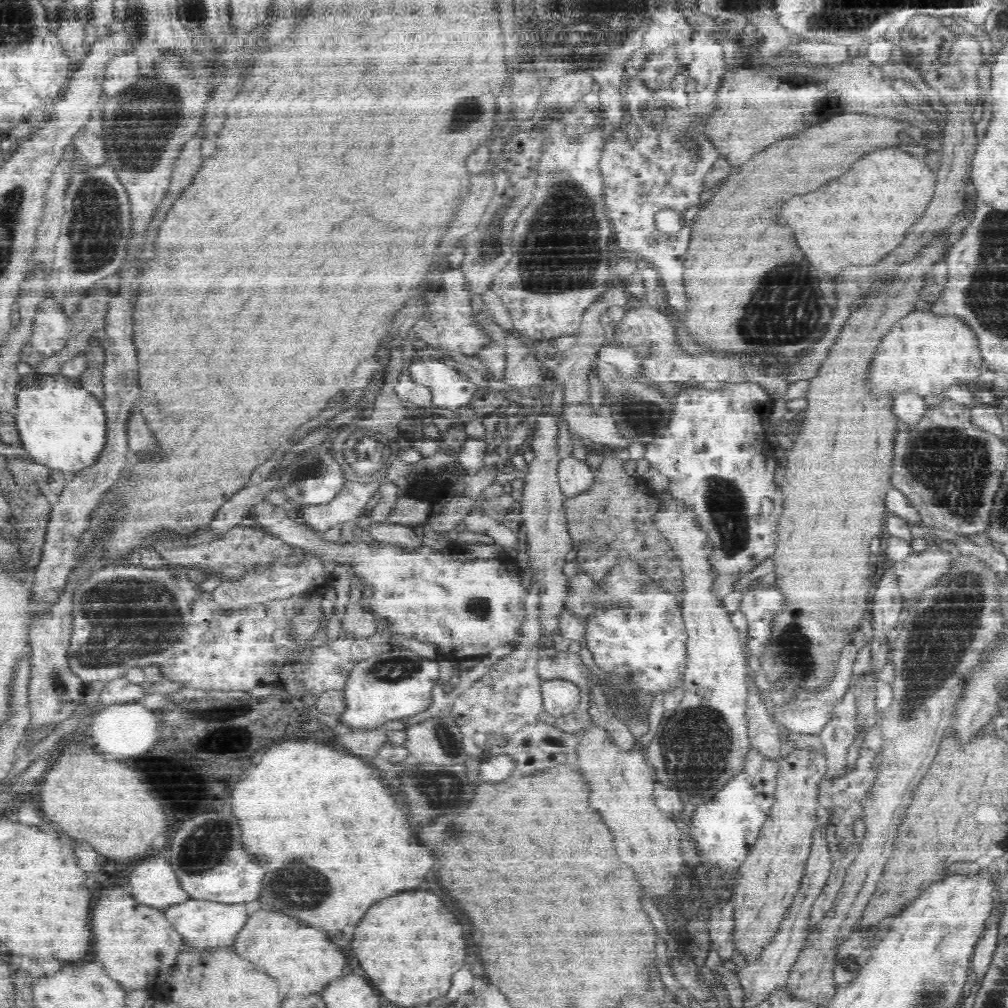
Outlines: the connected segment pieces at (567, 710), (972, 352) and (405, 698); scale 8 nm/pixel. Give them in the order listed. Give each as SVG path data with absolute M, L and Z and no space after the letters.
M556 678L542 681L541 691L545 711L555 717L576 712L583 689L571 680Z
M914 310L900 318L884 336L872 364L874 392L912 390L922 396L941 393L953 384L975 381L986 370L980 339L959 314L934 314L932 310Z
M400 646L359 662L352 669L344 690L347 708L338 717L349 730L372 729L381 728L390 720L424 712L433 701L433 688L439 678L438 666L438 660L421 657Z

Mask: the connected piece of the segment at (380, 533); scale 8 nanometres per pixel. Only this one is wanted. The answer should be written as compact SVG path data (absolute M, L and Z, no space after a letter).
M374 524L369 530L370 536L391 548L404 551L422 550L423 536L414 532L410 526L394 524Z

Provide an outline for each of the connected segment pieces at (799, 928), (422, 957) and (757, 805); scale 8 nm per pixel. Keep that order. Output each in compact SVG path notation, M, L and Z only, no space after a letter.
M818 827L814 833L812 850L805 864L804 876L802 876L800 886L798 886L796 894L794 894L790 906L786 908L782 920L778 922L776 934L762 948L762 952L758 954L756 959L736 973L742 989L753 994L751 1002L759 1002L767 994L767 991L776 991L777 987L782 987L788 981L789 969L796 962L798 952L802 950L802 947L807 942L807 936L812 928L812 907L816 899L822 894L832 868L824 831L825 829Z
M404 890L376 902L366 910L364 918L358 922L358 928L354 930L354 940L352 940L352 950L360 966L364 968L364 972L372 978L372 984L390 1002L398 1006L426 1004L438 996L444 996L452 984L450 982L452 974L462 964L464 946L466 946L464 932L456 916L448 908L444 908L444 902L432 890Z
M754 749L748 753L744 770L735 776L716 796L705 805L699 806L691 818L690 840L697 842L700 859L704 863L712 862L719 868L732 869L741 866L750 846L756 842L758 832L766 812L772 806L772 794L776 788L776 770L778 765L772 761L764 761Z

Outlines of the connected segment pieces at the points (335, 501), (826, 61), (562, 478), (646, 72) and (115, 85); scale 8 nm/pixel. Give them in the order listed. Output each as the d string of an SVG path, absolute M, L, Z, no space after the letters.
M345 478L345 484L335 498L301 508L300 521L318 531L342 526L345 522L360 518L366 504L375 495L375 485Z
M804 40L794 51L803 60L818 66L838 66L848 57L846 46L818 40Z
M574 457L561 460L557 470L557 478L563 495L570 498L588 494L596 485L596 473L586 465L585 461Z
M662 48L660 52L648 56L638 76L648 88L658 90L658 88L668 88L674 76L680 72L680 68L682 66L678 60L678 52L674 48Z
M135 54L117 56L108 63L103 80L104 94L112 99L118 98L131 92L141 80L137 56Z

